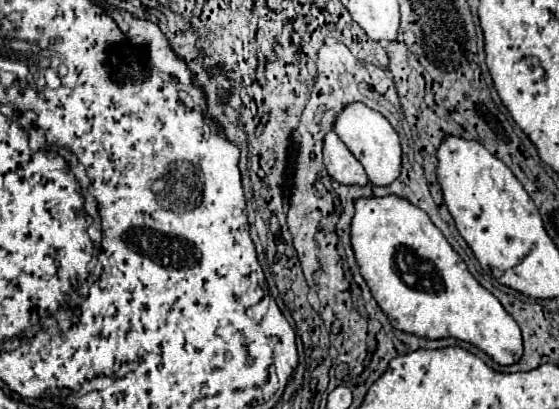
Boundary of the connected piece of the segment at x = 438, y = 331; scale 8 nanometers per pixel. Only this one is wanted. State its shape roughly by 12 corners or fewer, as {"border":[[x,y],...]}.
{"border":[[356,200],[352,246],[394,328],[520,362],[518,324],[424,210]]}

